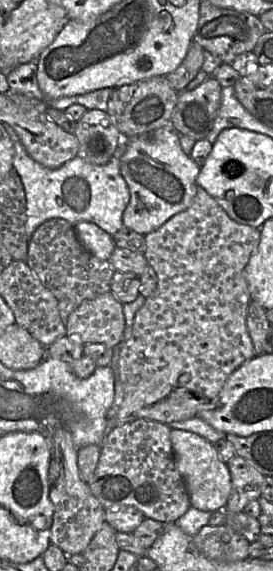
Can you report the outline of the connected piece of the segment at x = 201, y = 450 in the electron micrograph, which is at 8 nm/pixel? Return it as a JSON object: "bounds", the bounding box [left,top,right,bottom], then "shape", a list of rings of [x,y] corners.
{"bounds":[170,429,231,512],"shape":[[[171,429],[170,439],[175,464],[184,480],[191,507],[211,512],[224,510],[231,495],[231,475],[228,465],[219,457],[214,444],[198,434],[179,429]]]}

